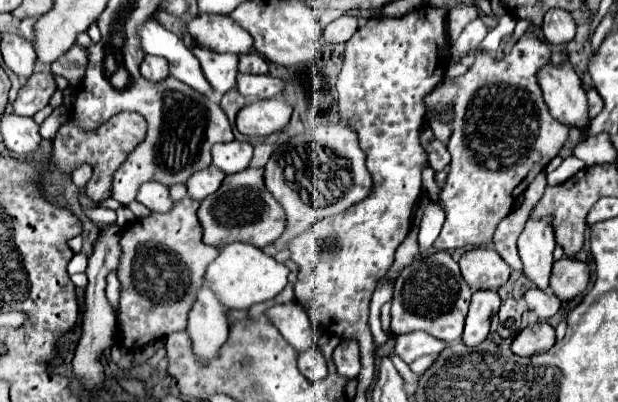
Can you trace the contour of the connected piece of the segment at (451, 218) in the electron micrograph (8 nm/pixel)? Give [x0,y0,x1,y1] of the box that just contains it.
[426,30,570,250]

